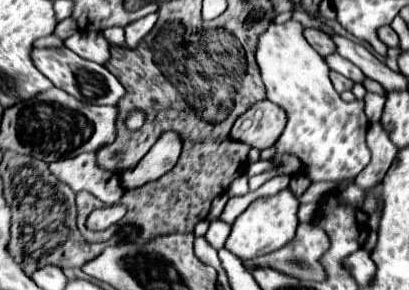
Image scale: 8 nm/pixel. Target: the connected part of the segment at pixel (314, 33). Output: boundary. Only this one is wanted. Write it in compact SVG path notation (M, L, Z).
M307 28L307 30L305 30L305 38L307 38L307 42L309 42L321 56L329 56L329 54L335 52L335 46L333 46L331 36L327 36L327 34L323 34L323 32L315 30L315 28Z

